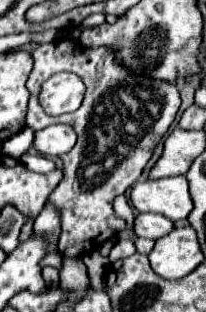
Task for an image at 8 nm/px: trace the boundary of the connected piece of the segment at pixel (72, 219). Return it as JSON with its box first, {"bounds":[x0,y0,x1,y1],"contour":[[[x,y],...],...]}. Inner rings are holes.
{"bounds":[25,41,181,257],"contour":[[[59,41],[47,43],[33,51],[35,67],[29,75],[29,97],[25,123],[34,131],[51,123],[67,123],[77,133],[77,145],[63,155],[63,179],[49,195],[61,211],[59,251],[63,257],[77,257],[99,249],[109,237],[117,235],[127,223],[113,215],[113,199],[131,187],[153,155],[157,141],[173,123],[181,105],[175,85],[155,79],[137,79],[115,63],[111,49],[83,49],[79,43]],[[61,71],[79,75],[87,87],[85,99],[75,113],[51,117],[39,103],[43,82]]]}

